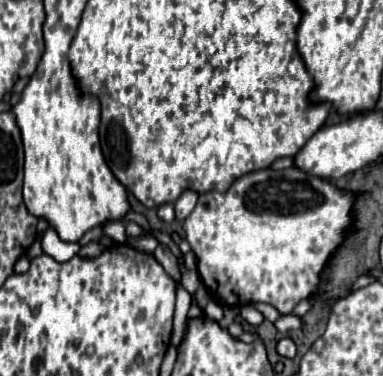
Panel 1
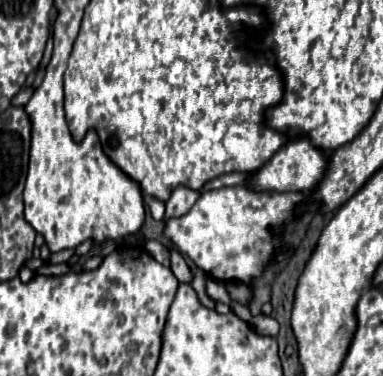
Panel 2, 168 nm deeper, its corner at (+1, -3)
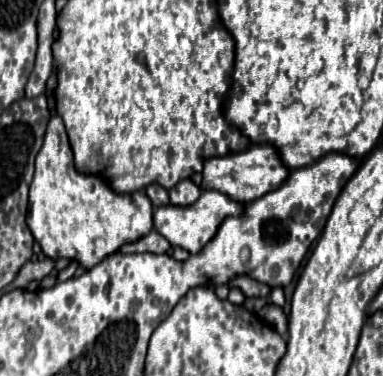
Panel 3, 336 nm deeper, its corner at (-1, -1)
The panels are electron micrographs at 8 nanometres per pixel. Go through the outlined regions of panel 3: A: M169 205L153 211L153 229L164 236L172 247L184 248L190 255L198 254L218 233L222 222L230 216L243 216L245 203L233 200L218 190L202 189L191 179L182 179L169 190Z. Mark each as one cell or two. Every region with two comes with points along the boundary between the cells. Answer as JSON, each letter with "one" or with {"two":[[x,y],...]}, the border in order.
{"A":{"two":[[202,189],[199,196],[188,206],[169,205]]}}

